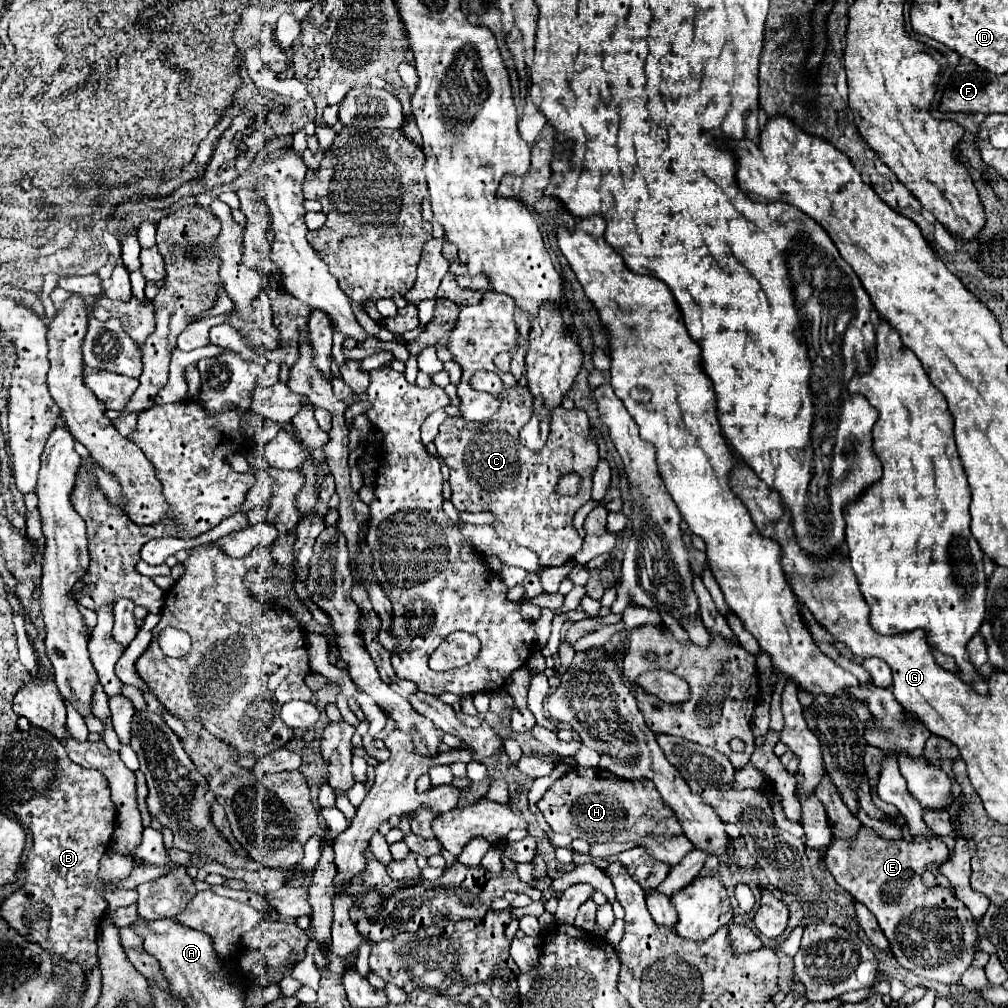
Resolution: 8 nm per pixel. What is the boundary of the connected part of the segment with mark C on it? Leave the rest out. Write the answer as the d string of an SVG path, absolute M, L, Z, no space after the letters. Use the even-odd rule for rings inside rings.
M564 408L554 410L552 414L552 430L548 436L546 446L536 452L530 452L520 444L518 438L512 438L508 434L492 434L492 422L466 422L464 418L446 418L440 424L440 434L436 436L436 448L438 454L444 458L444 462L450 468L450 486L452 496L450 502L460 512L492 512L496 516L494 528L502 540L516 542L520 546L530 548L538 554L538 560L542 566L562 566L574 558L574 554L582 548L582 538L578 536L578 530L574 528L572 520L580 506L584 506L590 500L592 492L592 474L598 464L598 444L590 434L590 420L584 410L570 410L566 414ZM576 472L582 478L582 488L576 496L558 496L556 484L562 474Z

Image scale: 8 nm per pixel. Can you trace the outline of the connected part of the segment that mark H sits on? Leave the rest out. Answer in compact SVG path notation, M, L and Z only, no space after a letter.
M572 768L544 794L538 802L548 826L558 834L622 834L628 840L644 846L646 852L670 866L682 860L694 846L682 834L678 818L668 810L652 782L632 784L602 768Z

